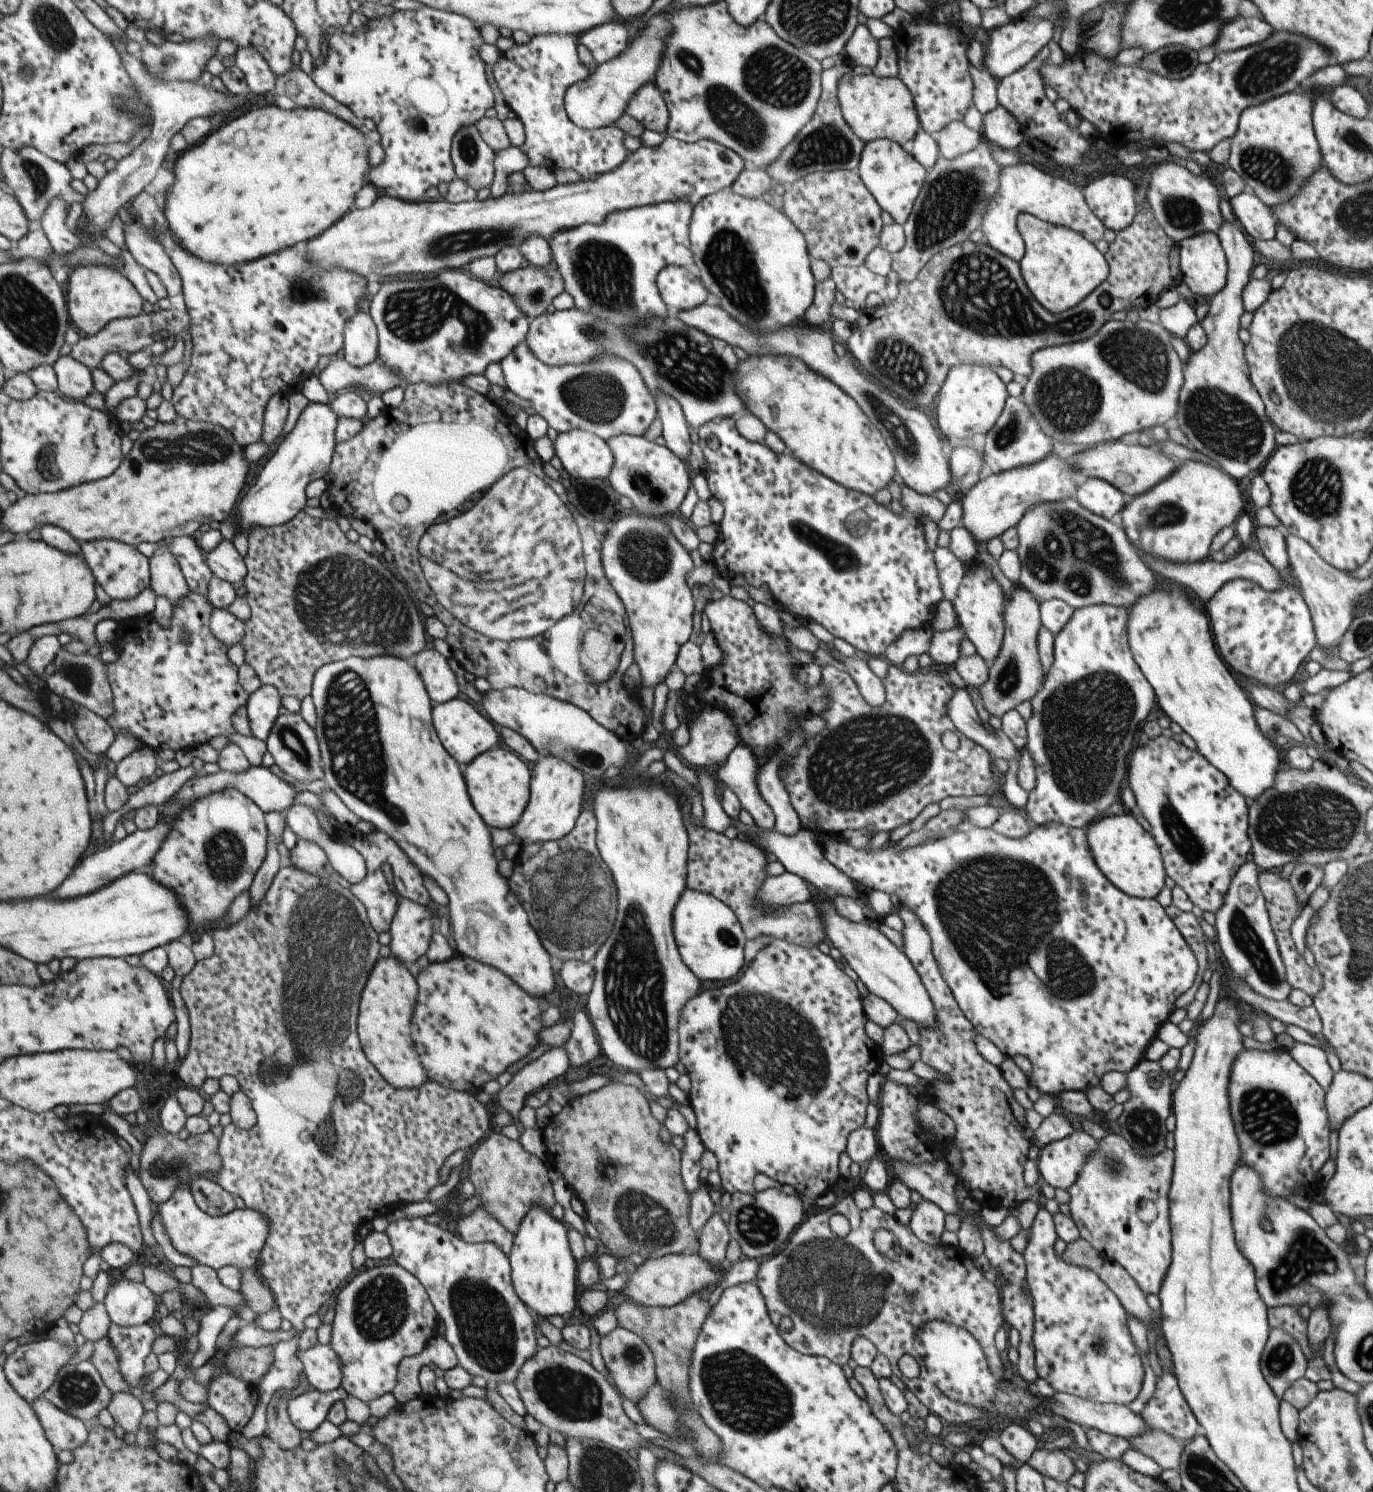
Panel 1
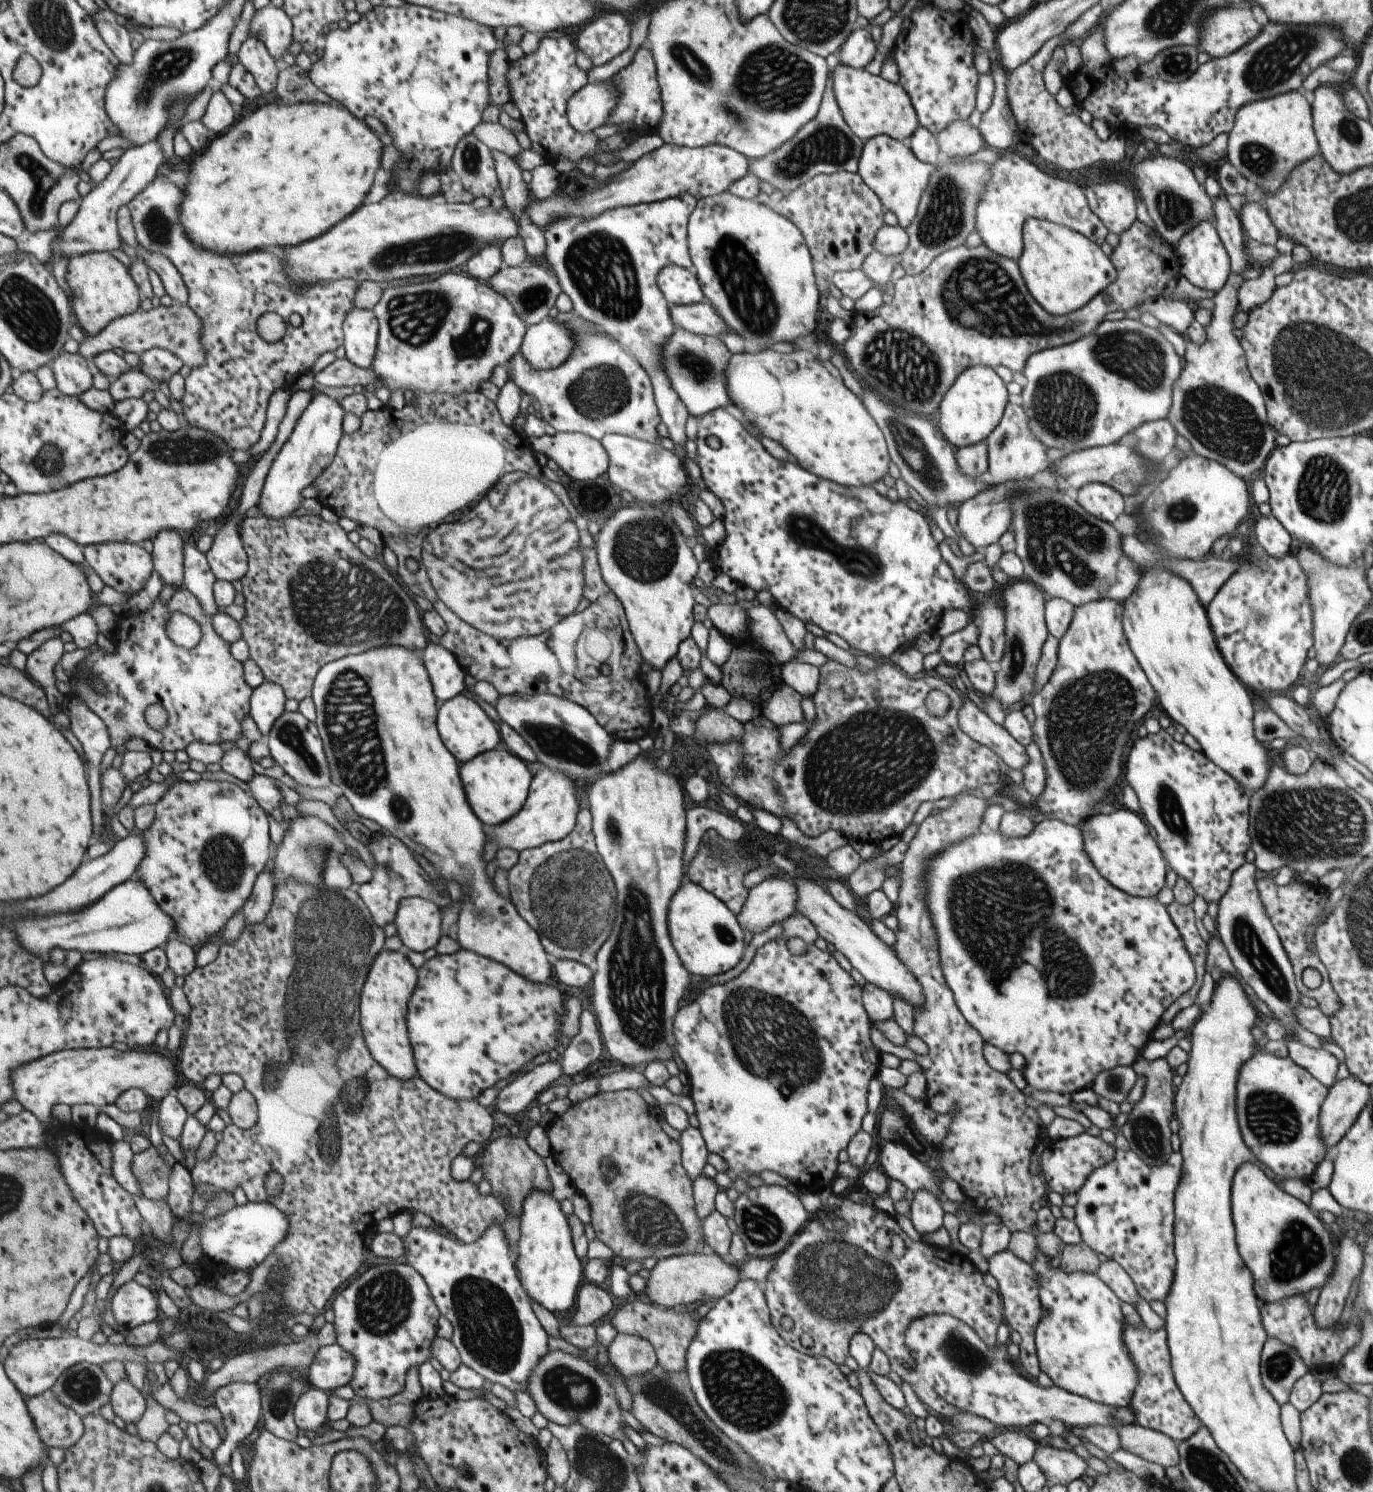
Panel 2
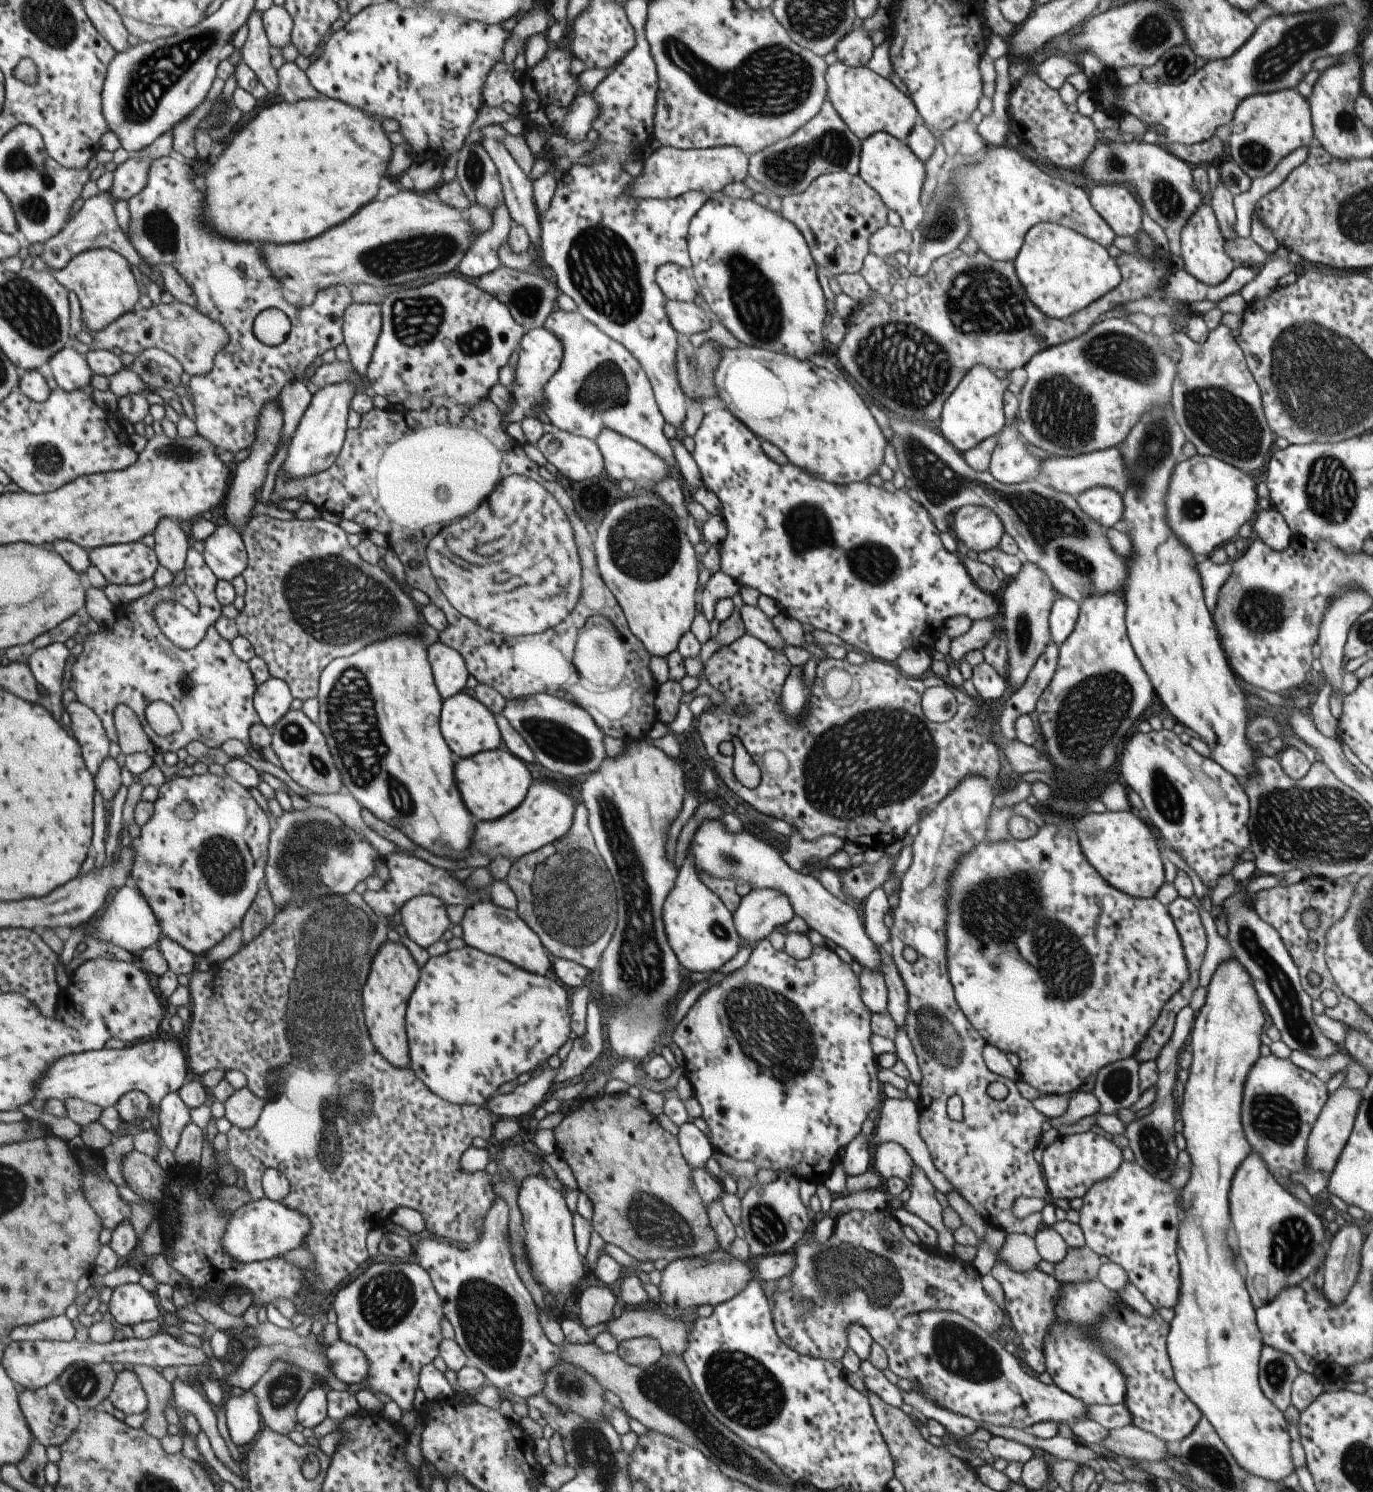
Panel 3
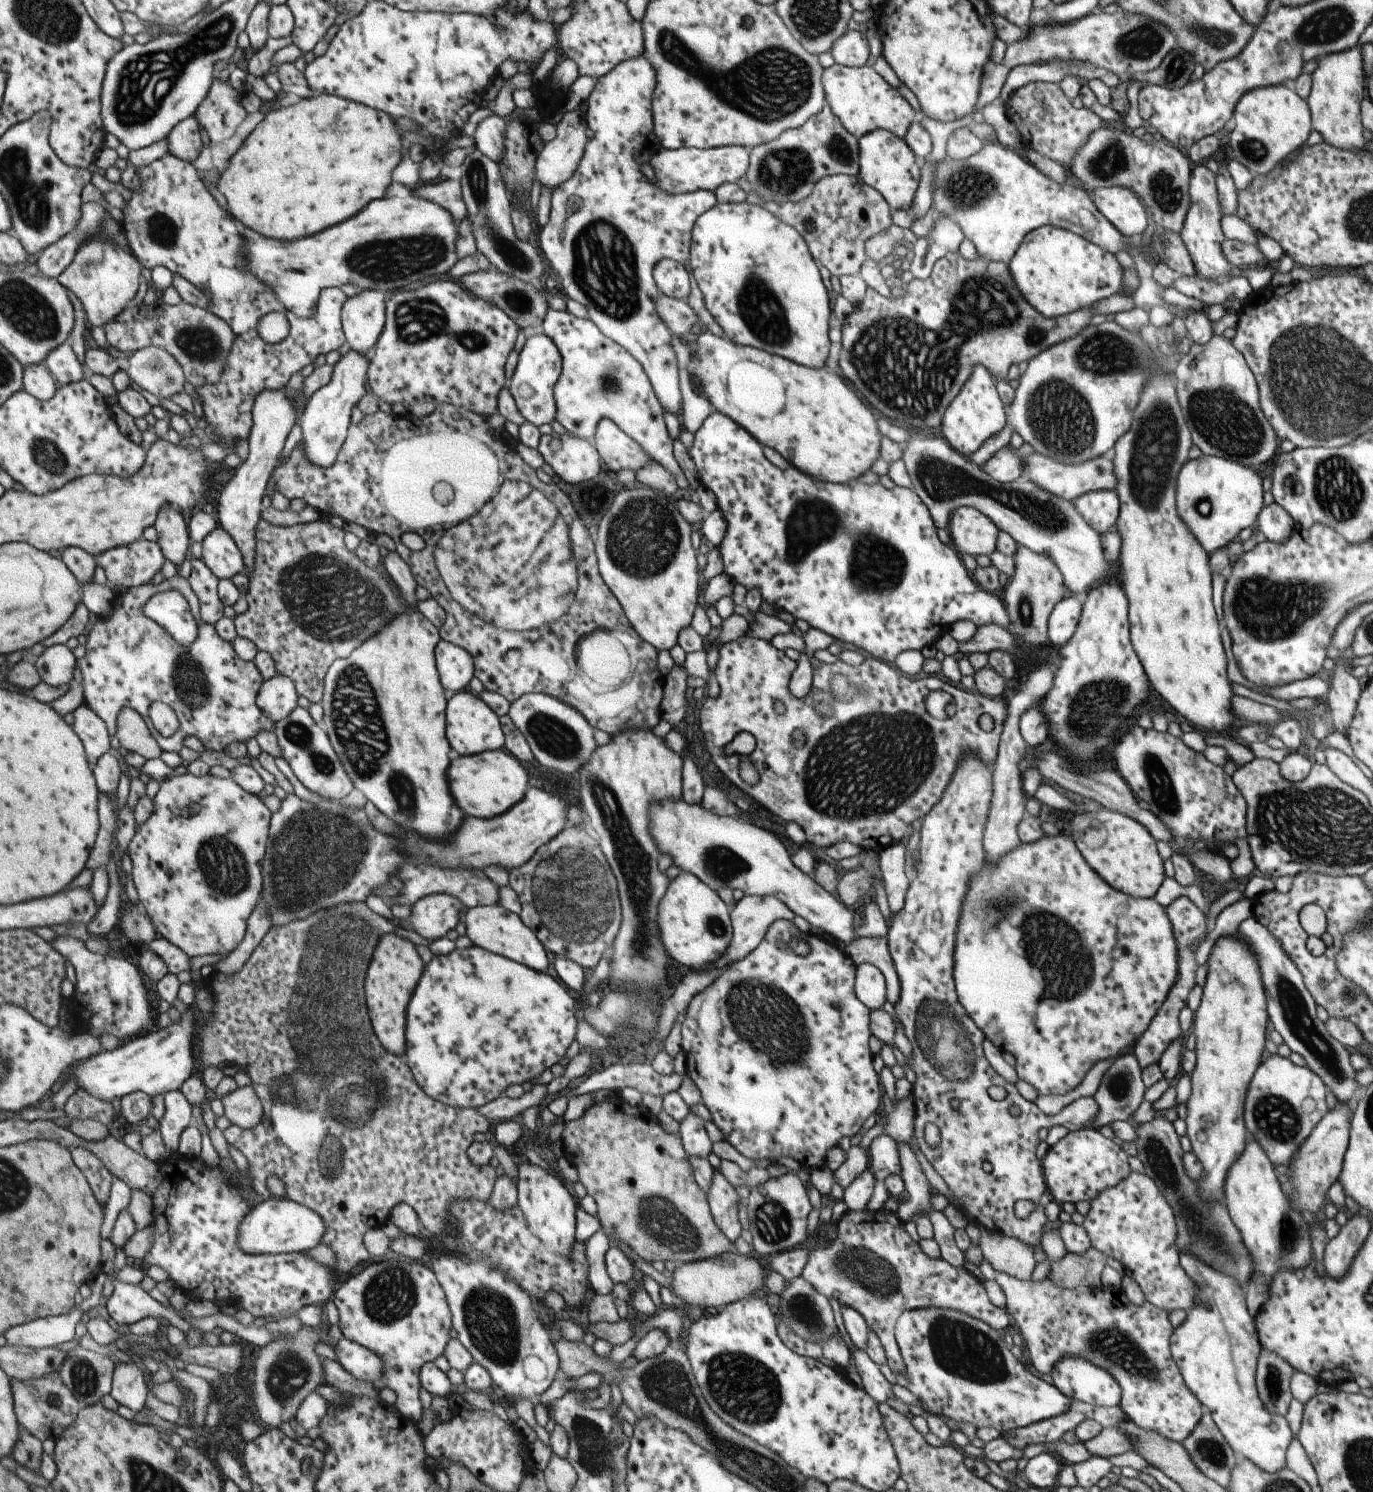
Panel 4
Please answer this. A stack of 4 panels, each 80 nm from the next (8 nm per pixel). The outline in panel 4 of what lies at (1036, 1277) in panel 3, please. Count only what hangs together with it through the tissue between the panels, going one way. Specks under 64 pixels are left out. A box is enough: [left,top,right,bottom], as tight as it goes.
[995,1273,1201,1443]

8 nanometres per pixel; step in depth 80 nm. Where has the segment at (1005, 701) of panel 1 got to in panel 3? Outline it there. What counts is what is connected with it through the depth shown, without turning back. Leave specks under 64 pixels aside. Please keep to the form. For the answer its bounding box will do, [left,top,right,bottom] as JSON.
[1001,559,1058,688]

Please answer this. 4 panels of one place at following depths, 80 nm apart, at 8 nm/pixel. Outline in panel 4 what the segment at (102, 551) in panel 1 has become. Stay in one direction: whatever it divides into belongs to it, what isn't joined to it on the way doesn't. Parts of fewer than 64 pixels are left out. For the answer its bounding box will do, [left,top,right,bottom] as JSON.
[96,538,168,589]

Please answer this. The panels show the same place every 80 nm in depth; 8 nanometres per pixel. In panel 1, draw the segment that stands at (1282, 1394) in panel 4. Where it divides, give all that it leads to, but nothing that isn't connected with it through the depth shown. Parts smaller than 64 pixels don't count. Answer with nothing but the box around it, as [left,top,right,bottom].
[1260,1329,1307,1400]

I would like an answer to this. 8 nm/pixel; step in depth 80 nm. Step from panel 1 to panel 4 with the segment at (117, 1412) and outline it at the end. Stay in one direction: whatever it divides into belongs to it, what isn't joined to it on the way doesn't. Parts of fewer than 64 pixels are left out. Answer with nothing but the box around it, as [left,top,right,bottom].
[112,1357,149,1413]

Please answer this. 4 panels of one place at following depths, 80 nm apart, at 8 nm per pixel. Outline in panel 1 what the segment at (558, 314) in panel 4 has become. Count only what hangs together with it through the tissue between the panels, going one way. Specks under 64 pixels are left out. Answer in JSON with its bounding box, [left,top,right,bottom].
[501,341,656,440]

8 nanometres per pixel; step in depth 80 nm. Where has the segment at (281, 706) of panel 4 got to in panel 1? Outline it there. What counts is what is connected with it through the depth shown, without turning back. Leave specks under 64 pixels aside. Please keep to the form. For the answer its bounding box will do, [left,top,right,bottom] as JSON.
[247,685,283,742]

